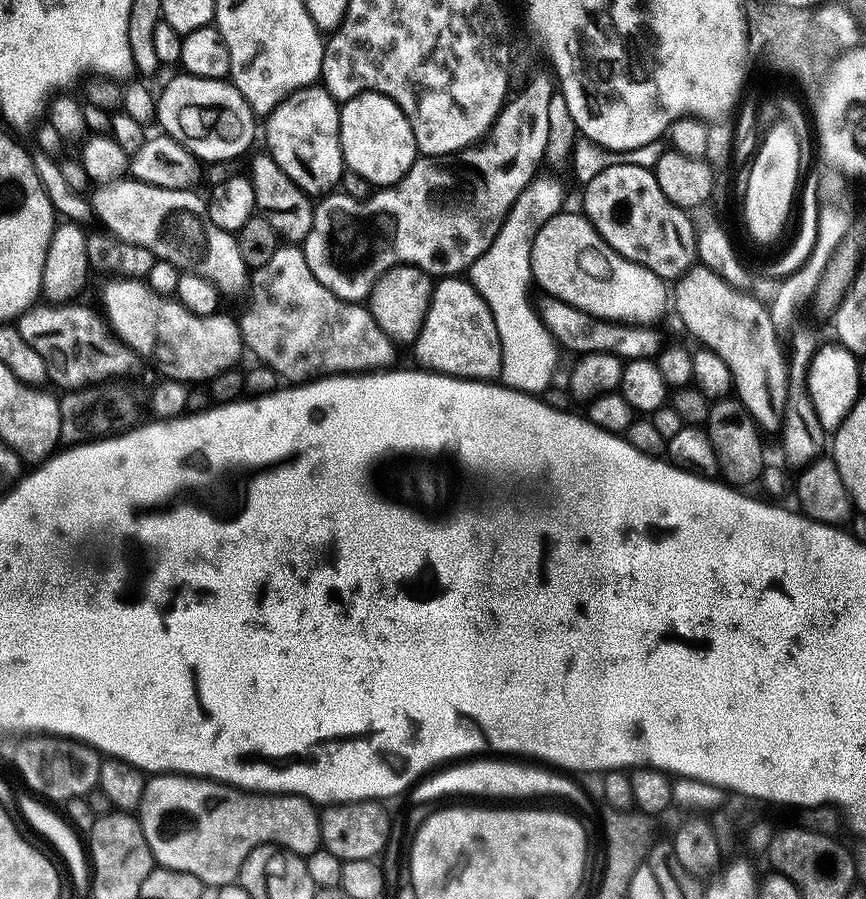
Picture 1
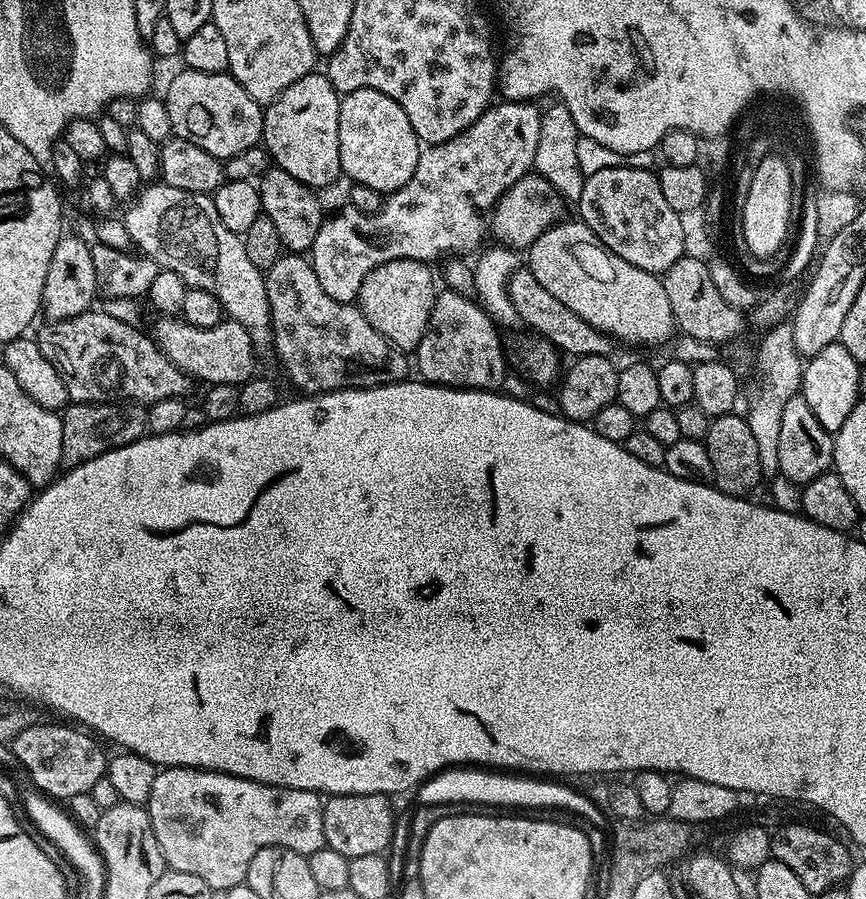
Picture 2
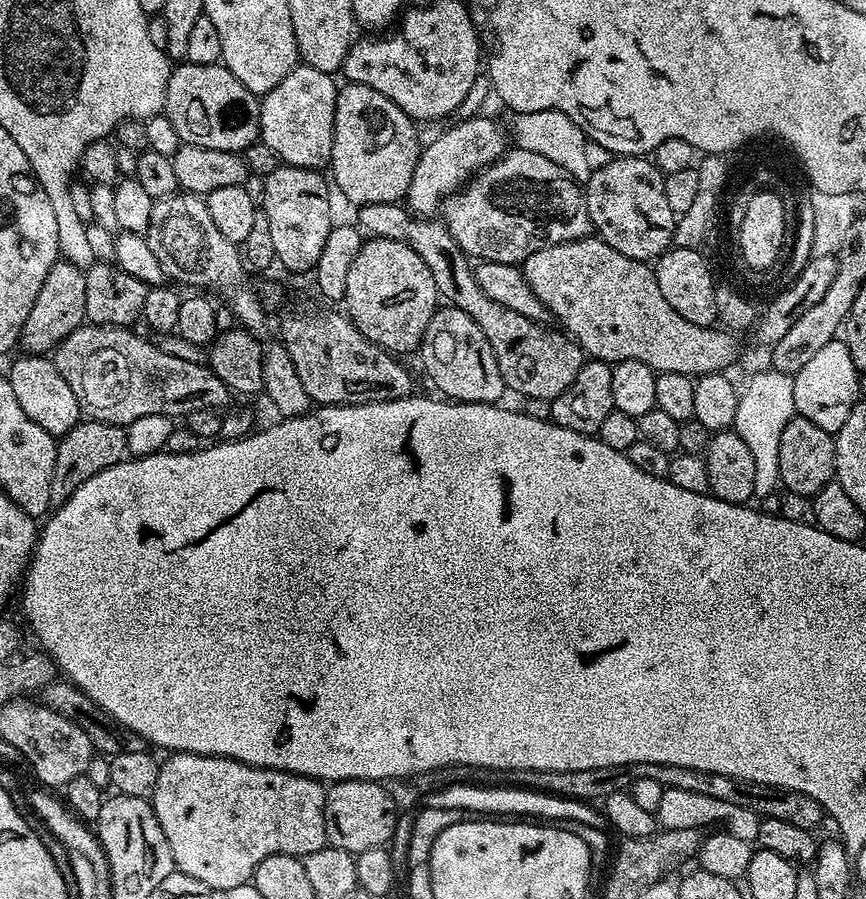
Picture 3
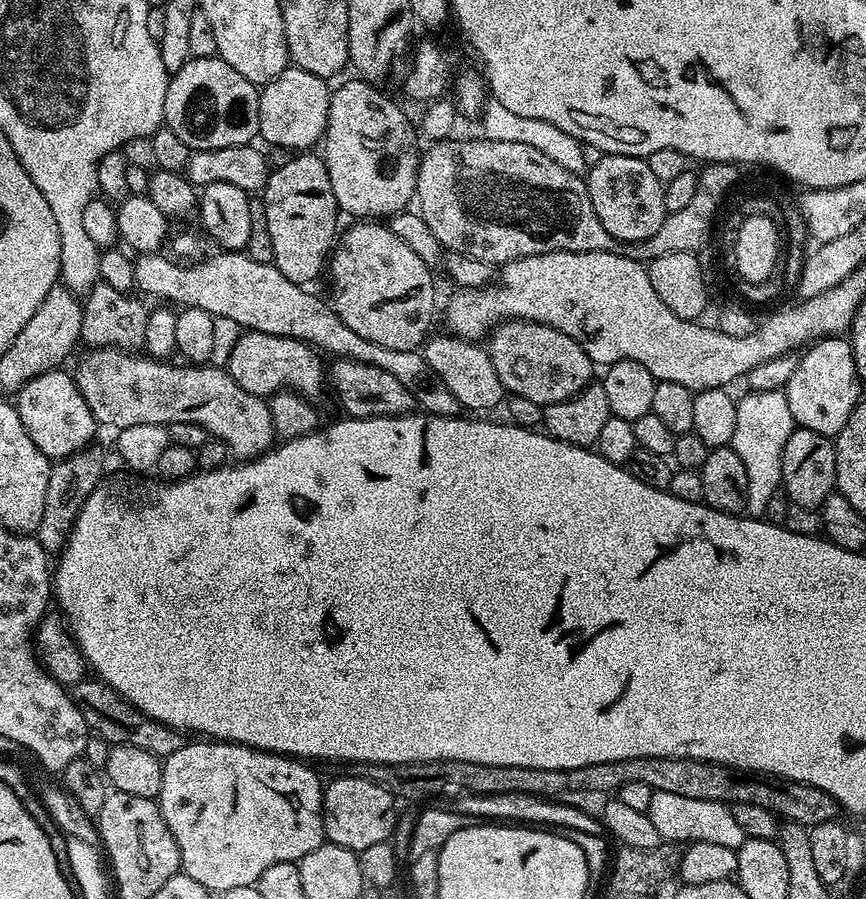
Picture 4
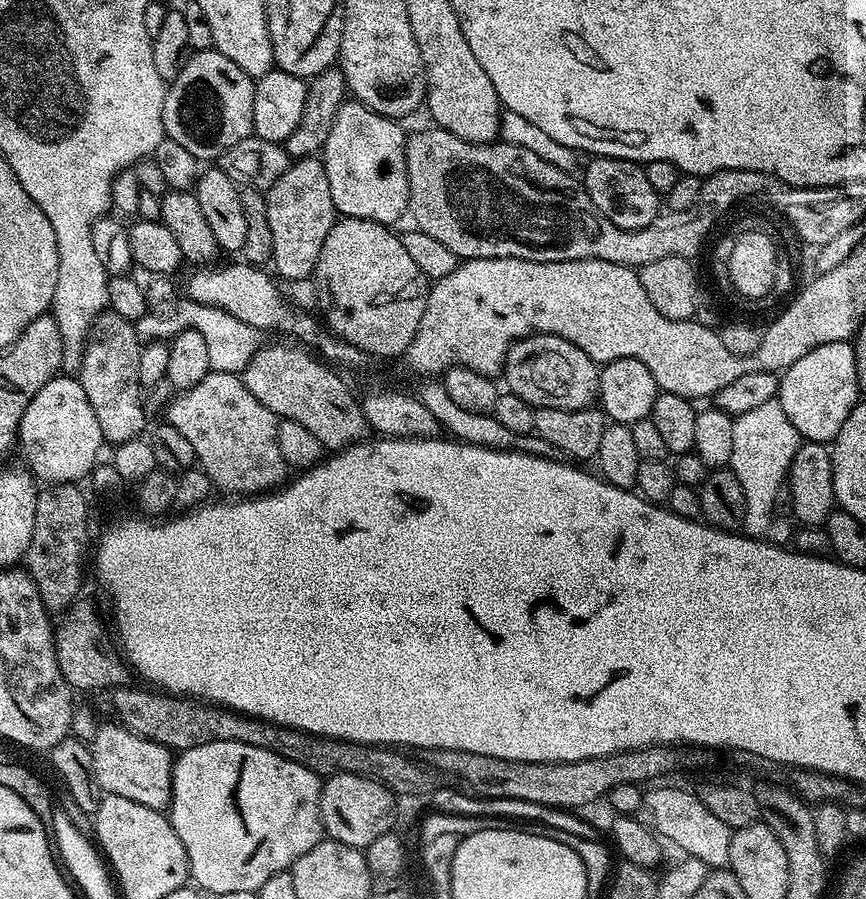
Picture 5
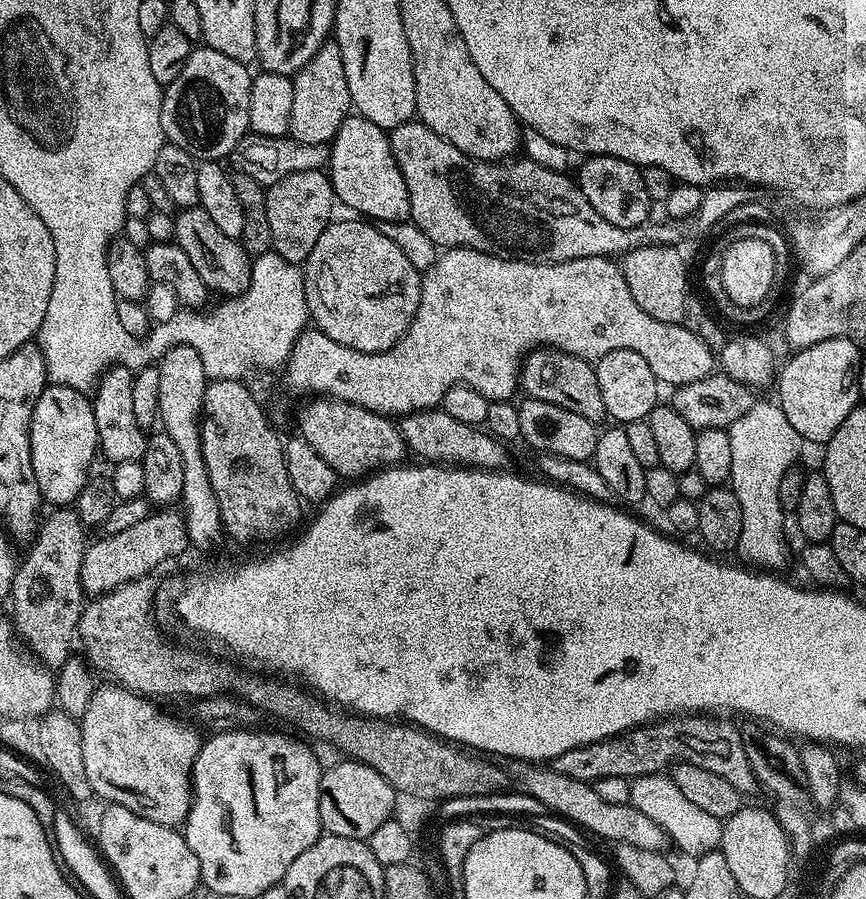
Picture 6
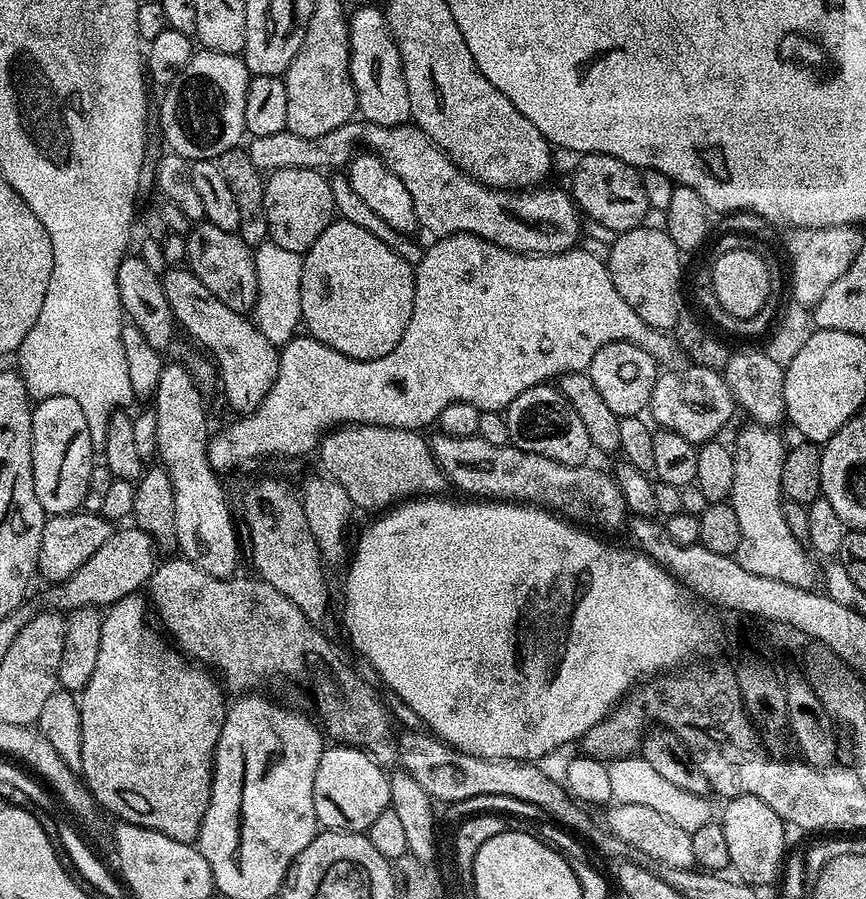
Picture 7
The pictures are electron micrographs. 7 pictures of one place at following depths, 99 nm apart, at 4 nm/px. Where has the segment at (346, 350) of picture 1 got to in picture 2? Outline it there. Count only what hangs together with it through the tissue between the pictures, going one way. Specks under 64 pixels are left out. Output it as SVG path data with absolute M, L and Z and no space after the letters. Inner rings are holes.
M300 254L281 255L280 260L274 262L272 268L267 269L264 281L266 282L268 301L272 307L272 347L274 356L275 359L280 359L280 364L284 367L285 374L292 379L294 387L301 388L301 393L339 392L342 388L381 388L387 384L399 384L409 379L408 368L410 372L410 360L406 353L400 348L395 348L386 338L382 338L382 334L378 334L378 330L374 330L374 326L370 326L370 322L366 322L366 318L360 313L360 309L355 303L343 304L334 298L330 298L330 294L326 294L326 290L322 290L318 278L314 274L311 259L305 258Z

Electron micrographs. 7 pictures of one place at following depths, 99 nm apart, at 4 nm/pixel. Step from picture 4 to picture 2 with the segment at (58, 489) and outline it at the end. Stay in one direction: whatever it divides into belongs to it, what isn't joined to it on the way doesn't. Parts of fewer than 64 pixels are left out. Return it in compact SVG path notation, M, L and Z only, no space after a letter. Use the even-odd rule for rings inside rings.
M101 402L99 404L69 403L63 409L61 465L77 468L82 462L98 458L111 448L121 448L144 439L148 432L148 408L131 402Z

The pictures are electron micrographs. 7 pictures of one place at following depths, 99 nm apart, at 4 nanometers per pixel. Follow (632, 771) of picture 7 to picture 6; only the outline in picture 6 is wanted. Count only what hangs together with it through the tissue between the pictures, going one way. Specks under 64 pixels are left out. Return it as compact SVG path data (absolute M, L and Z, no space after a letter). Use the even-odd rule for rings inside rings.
M671 775L635 777L630 783L628 803L642 814L646 814L650 822L658 822L658 826L662 826L662 830L668 835L669 841L673 845L676 843L686 855L692 856L691 858L715 852L720 847L722 821L714 818L714 814L705 814L703 810L698 810L694 802L689 802L682 794L682 790L674 786Z

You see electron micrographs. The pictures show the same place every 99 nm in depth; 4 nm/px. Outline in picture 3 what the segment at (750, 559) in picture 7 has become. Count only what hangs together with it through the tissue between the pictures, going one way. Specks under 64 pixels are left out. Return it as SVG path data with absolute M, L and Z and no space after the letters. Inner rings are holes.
M767 370L760 372L748 384L748 389L740 392L738 414L734 430L750 446L754 457L754 490L756 496L763 498L777 491L781 483L779 474L779 439L782 430L791 422L796 412L794 406L794 379L787 372Z

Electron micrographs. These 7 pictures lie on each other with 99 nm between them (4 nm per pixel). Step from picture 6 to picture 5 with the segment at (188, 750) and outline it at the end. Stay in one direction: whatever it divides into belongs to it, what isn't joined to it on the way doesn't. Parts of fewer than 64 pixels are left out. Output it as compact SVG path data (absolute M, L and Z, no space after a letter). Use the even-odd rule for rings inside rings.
M115 722L100 726L90 747L93 777L107 795L130 798L130 802L142 802L142 806L150 806L159 812L164 812L171 805L174 756L169 748L150 742Z

